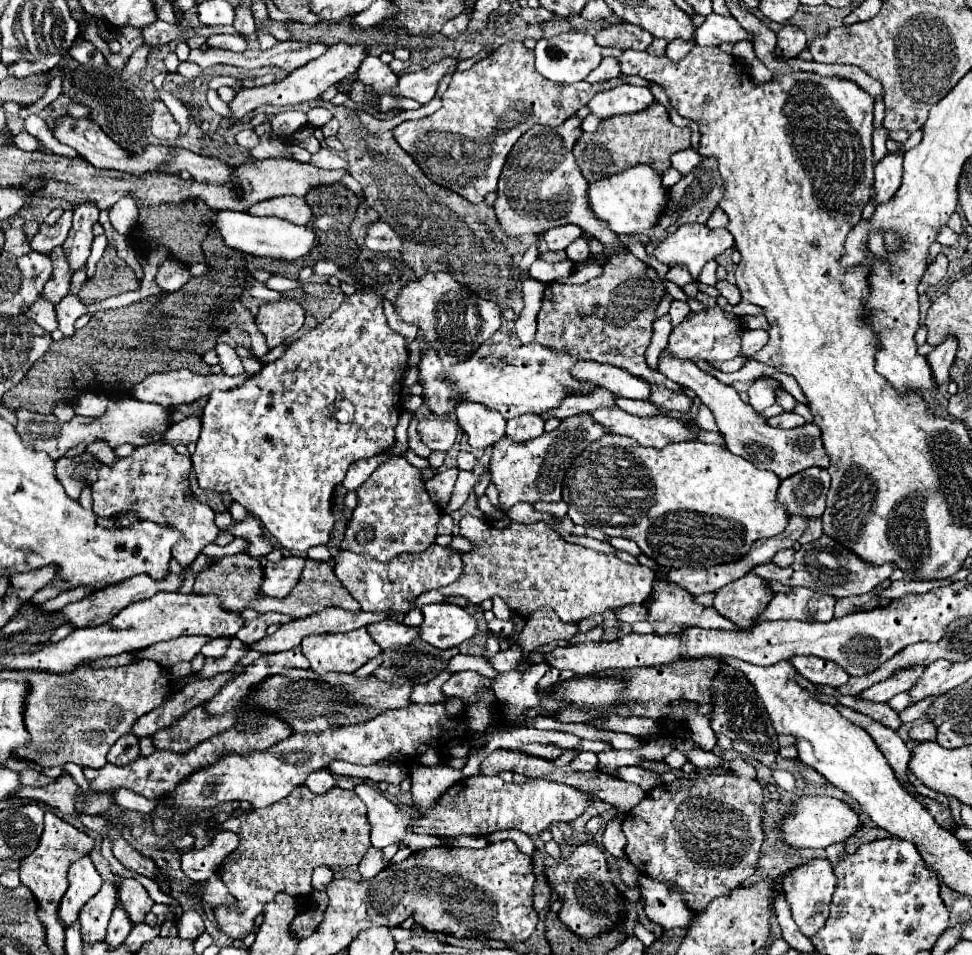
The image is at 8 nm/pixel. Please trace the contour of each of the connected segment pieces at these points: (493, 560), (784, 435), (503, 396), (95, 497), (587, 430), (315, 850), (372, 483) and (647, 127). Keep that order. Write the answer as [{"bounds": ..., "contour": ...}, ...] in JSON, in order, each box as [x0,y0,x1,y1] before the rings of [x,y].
[{"bounds":[416,517,652,623],"contour":[[[462,517],[460,535],[476,543],[474,551],[464,553],[464,575],[448,587],[426,591],[416,599],[416,607],[420,609],[426,603],[446,603],[450,597],[464,597],[468,603],[480,605],[498,595],[522,617],[548,605],[568,623],[584,621],[596,613],[628,603],[642,603],[648,597],[648,591],[652,591],[652,569],[622,563],[616,555],[604,555],[564,541],[574,529],[570,517],[554,519],[554,525],[558,531],[550,529],[546,523],[512,523],[508,529],[496,529],[478,517]]]},{"bounds":[658,349,830,479],"contour":[[[662,349],[662,353],[660,353],[658,371],[664,377],[676,381],[678,385],[692,389],[700,397],[700,401],[714,413],[718,429],[724,435],[726,447],[734,455],[744,457],[746,461],[754,463],[758,469],[772,471],[780,479],[786,479],[786,477],[790,477],[790,475],[794,475],[798,471],[804,471],[808,467],[822,467],[822,469],[828,467],[830,457],[824,451],[822,437],[820,437],[822,433],[820,433],[820,429],[814,423],[812,425],[794,427],[794,429],[774,429],[774,427],[768,427],[764,417],[760,417],[748,403],[744,403],[738,397],[738,391],[732,385],[720,383],[712,375],[704,373],[702,369],[698,369],[692,361],[676,359],[666,349]]]},{"bounds":[418,341,594,419],"contour":[[[488,341],[480,345],[470,359],[444,369],[436,349],[426,347],[418,365],[418,383],[422,385],[424,405],[436,417],[450,417],[454,415],[458,403],[472,401],[498,411],[504,419],[512,419],[524,413],[544,413],[552,407],[558,407],[568,395],[568,387],[594,389],[584,383],[576,383],[576,379],[570,375],[570,367],[580,361],[582,359],[572,359],[572,355],[548,351],[538,343],[512,347],[508,343]]]},{"bounds":[92,443,220,567],"contour":[[[152,443],[138,447],[132,455],[116,459],[112,465],[100,467],[96,483],[92,483],[92,509],[100,517],[122,517],[134,513],[140,521],[154,521],[182,533],[176,547],[172,547],[172,557],[188,567],[198,553],[210,545],[220,529],[214,525],[214,511],[200,503],[188,489],[190,457],[176,453],[174,447],[166,443]]]},{"bounds":[490,413,606,513],"contour":[[[580,413],[564,419],[556,431],[544,433],[528,443],[520,443],[520,447],[508,443],[508,439],[496,443],[490,461],[490,475],[492,475],[492,483],[498,489],[502,511],[506,513],[518,501],[532,505],[538,501],[548,501],[548,503],[562,501],[560,489],[568,465],[572,465],[572,459],[584,447],[588,447],[592,441],[600,439],[602,435],[606,435],[606,431],[600,431],[600,427],[596,427],[596,423],[592,423],[592,419],[588,419],[586,413]]]},{"bounds":[188,785,370,939],"contour":[[[306,785],[296,787],[280,803],[246,811],[216,827],[210,827],[206,819],[196,819],[188,827],[188,833],[194,837],[194,849],[210,845],[220,831],[232,831],[240,839],[238,849],[218,867],[222,883],[236,899],[236,903],[224,907],[228,923],[218,923],[222,933],[232,939],[251,932],[256,911],[264,911],[276,893],[306,897],[312,893],[312,873],[316,867],[354,867],[370,849],[370,823],[362,799],[354,791],[338,787],[328,791],[328,795],[312,795]]]},{"bounds":[340,457,442,561],"contour":[[[404,457],[384,461],[368,477],[368,481],[356,489],[356,493],[358,507],[348,521],[346,537],[340,543],[340,549],[388,561],[400,553],[420,553],[434,543],[442,511],[430,501],[420,469],[412,467]]]},{"bounds":[572,103,690,183],"contour":[[[652,103],[636,115],[614,115],[604,119],[594,133],[580,135],[572,153],[582,175],[590,183],[594,183],[598,179],[604,179],[606,175],[614,175],[616,171],[638,163],[652,165],[654,171],[660,171],[660,175],[664,175],[664,171],[671,166],[670,155],[686,147],[690,147],[690,129],[676,127],[670,121],[668,111],[660,103]]]}]

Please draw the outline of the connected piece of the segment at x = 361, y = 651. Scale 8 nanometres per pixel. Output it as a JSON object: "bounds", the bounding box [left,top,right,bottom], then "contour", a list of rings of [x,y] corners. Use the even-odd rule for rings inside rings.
{"bounds":[300,627,382,673],"contour":[[[366,627],[348,635],[308,635],[300,643],[302,655],[310,661],[314,673],[354,673],[382,649],[372,643]]]}

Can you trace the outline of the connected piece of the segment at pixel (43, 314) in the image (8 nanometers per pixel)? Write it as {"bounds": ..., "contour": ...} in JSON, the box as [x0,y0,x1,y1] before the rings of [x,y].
{"bounds":[24,299,58,333],"contour":[[[36,299],[36,303],[24,315],[34,319],[48,333],[58,329],[58,319],[56,319],[54,307],[48,307],[48,303],[44,303],[44,299]]]}

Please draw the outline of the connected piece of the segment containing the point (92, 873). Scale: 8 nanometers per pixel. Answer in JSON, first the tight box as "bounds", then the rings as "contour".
{"bounds":[58,855,102,927],"contour":[[[84,855],[80,861],[76,861],[70,867],[68,879],[70,879],[70,887],[58,909],[64,927],[70,927],[72,923],[78,921],[84,903],[88,903],[102,887],[102,877],[98,875],[88,855]]]}

